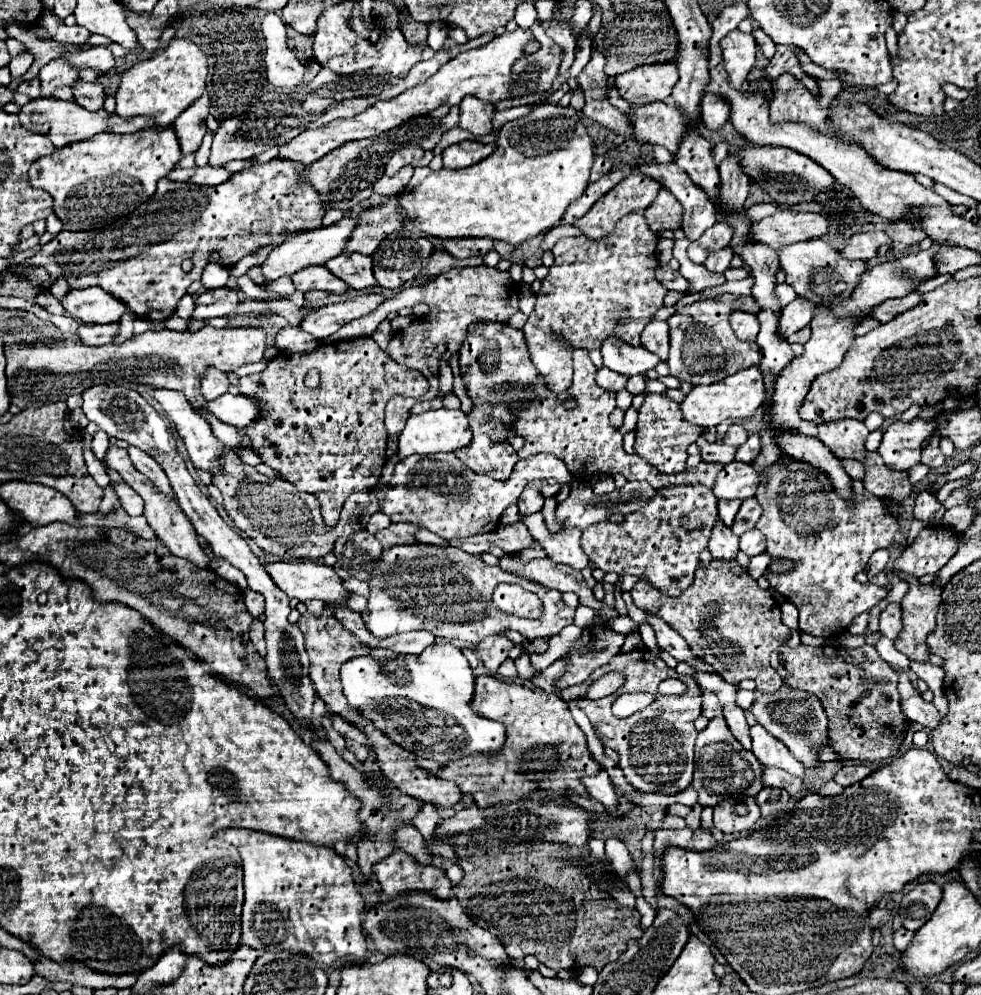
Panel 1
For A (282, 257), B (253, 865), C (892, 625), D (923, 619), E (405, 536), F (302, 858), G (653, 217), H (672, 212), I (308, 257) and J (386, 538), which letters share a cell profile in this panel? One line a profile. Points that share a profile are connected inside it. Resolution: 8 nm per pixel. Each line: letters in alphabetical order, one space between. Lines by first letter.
A I
B F
C
D
E J
G H

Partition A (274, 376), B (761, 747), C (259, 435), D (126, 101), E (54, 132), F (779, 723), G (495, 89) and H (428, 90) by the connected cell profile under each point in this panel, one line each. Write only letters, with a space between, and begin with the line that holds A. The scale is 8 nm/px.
A C
B
D
E
F
G H

